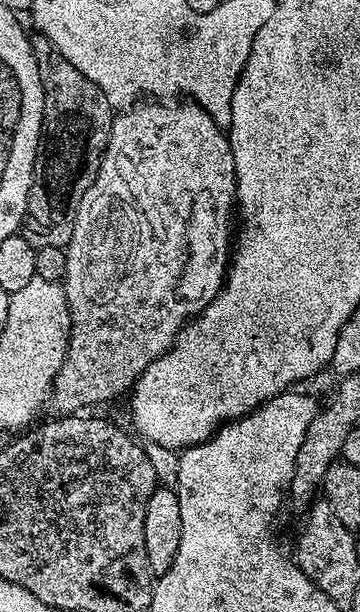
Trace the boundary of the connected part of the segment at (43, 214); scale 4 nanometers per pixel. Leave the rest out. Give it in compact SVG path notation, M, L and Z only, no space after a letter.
M33 33L31 39L38 76L44 85L44 115L22 233L30 245L41 250L67 247L74 232L78 204L82 204L86 188L94 184L100 171L110 140L114 107L102 96L102 88L94 80L86 80L45 34Z

